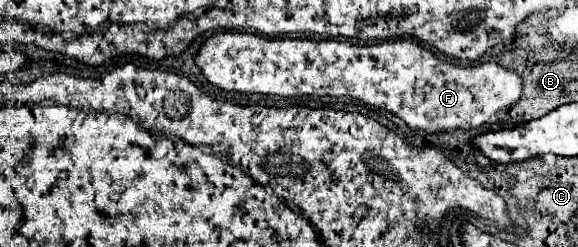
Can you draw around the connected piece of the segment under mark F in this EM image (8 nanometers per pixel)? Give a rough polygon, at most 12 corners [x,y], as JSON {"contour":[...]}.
{"contour":[[221,31],[195,65],[219,89],[353,97],[427,133],[517,103],[499,63],[413,39],[373,45]]}

